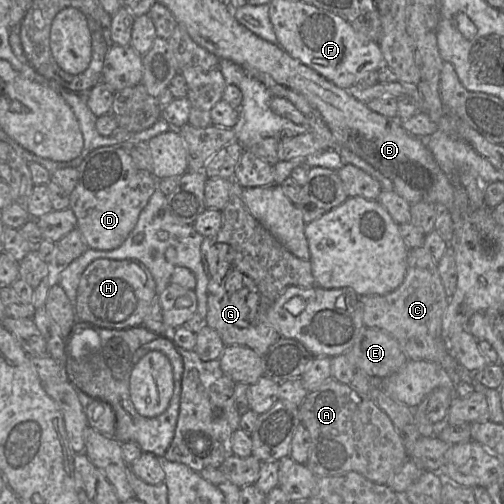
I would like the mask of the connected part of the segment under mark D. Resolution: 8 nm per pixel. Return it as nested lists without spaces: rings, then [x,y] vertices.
[[[100,147],[91,151],[77,167],[78,180],[69,194],[71,209],[77,219],[76,229],[89,248],[95,250],[113,250],[120,247],[134,229],[141,211],[157,190],[157,178],[151,172],[139,170],[132,157],[121,147]]]

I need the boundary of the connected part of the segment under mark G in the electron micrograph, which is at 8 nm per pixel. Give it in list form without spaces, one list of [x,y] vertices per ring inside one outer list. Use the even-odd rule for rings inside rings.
[[[232,181],[229,200],[221,210],[221,228],[214,236],[205,237],[201,245],[202,262],[209,278],[205,321],[207,327],[214,329],[219,334],[225,346],[245,346],[263,356],[268,348],[280,338],[269,320],[269,310],[274,301],[288,287],[311,288],[316,284],[310,261],[294,256],[252,216],[242,200],[243,189],[238,183]],[[217,243],[227,244],[235,250],[235,258],[231,264],[232,269],[224,278],[220,277],[220,270],[218,269],[219,249],[215,246]]]

